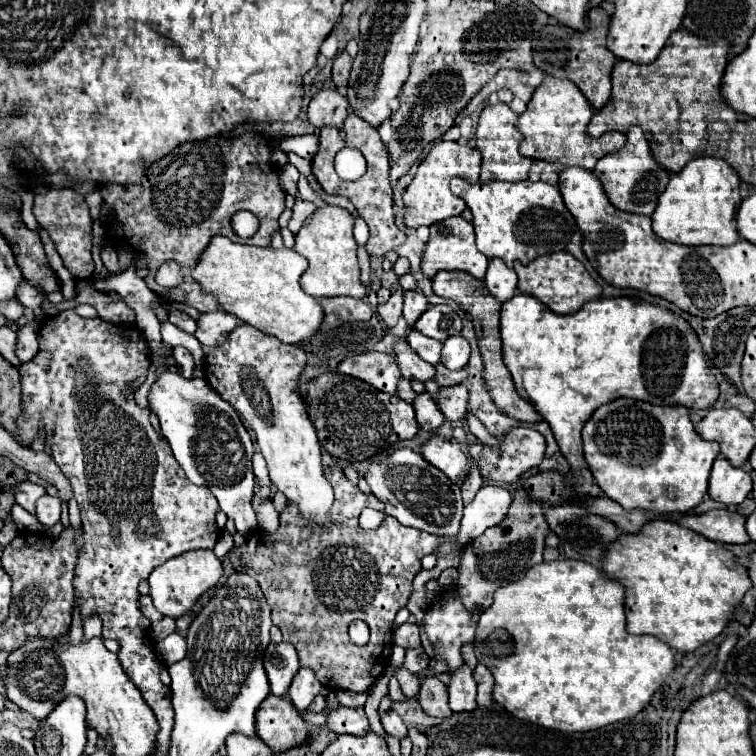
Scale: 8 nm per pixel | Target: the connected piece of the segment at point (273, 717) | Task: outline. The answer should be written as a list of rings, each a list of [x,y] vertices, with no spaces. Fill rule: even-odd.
[[[270,694],[260,706],[260,714],[256,714],[258,738],[262,738],[276,754],[284,750],[298,748],[308,740],[308,728],[292,706],[292,702],[284,696]]]

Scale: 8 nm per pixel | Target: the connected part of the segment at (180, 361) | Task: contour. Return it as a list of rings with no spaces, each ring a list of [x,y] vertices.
[[[176,346],[176,348],[172,348],[172,356],[174,356],[176,364],[182,368],[182,376],[188,379],[192,378],[194,372],[194,358],[192,358],[192,354],[188,350],[184,350],[182,346]]]

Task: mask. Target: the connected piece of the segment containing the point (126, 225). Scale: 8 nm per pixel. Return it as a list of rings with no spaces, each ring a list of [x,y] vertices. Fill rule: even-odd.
[[[246,132],[246,134],[238,134],[238,136],[214,136],[202,142],[186,142],[178,148],[174,148],[170,154],[166,154],[164,158],[160,158],[158,162],[154,162],[142,182],[138,184],[104,184],[100,188],[104,202],[112,208],[115,213],[115,221],[111,227],[111,232],[115,236],[124,236],[124,244],[128,248],[132,248],[134,252],[140,252],[146,262],[148,262],[148,276],[144,278],[146,286],[172,302],[180,302],[186,306],[192,306],[196,310],[204,312],[216,312],[222,310],[216,294],[208,294],[192,276],[192,268],[198,264],[202,252],[206,250],[208,242],[212,240],[212,236],[222,234],[228,236],[232,242],[246,242],[246,244],[254,244],[254,246],[270,246],[270,238],[274,232],[280,230],[278,226],[278,216],[284,210],[284,190],[280,186],[278,180],[278,172],[272,168],[270,164],[270,156],[272,156],[272,142],[258,132]],[[238,210],[250,210],[252,214],[258,216],[260,220],[260,228],[252,238],[238,238],[230,226],[230,218],[234,212]],[[166,260],[178,260],[184,266],[184,282],[180,286],[174,288],[162,288],[154,282],[154,272],[156,266],[160,266],[160,262]]]

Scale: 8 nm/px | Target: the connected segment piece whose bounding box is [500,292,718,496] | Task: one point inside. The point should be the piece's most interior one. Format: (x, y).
(568, 364)

